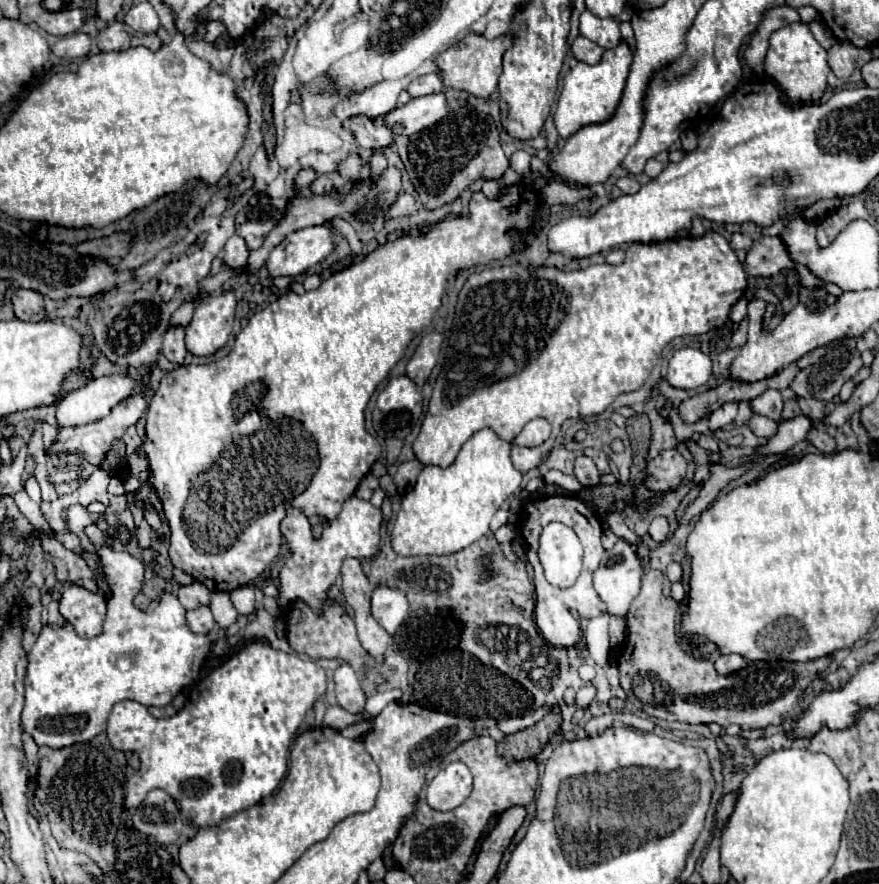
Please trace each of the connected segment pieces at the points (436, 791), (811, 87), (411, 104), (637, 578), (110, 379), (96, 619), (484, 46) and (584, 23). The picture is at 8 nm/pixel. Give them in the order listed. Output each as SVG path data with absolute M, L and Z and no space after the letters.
M451 762L429 782L427 804L439 812L455 810L471 794L471 788L471 770L463 762Z
M793 22L771 34L769 50L765 56L765 72L775 78L781 92L789 104L813 104L819 102L827 90L827 74L831 72L827 64L827 50L813 38L811 30L803 22Z
M429 94L411 98L407 104L397 106L385 116L385 122L391 130L403 134L417 134L423 128L433 126L441 118L447 116L445 94Z
M619 538L611 550L605 550L601 566L593 574L593 586L605 602L607 614L619 618L627 616L631 600L635 600L641 590L641 574L641 562L627 540Z
M113 374L113 376L105 376L105 378L93 378L87 386L67 392L57 402L57 422L59 422L59 426L81 426L81 424L99 420L99 418L107 416L107 412L111 412L111 408L115 408L115 404L119 404L127 396L137 394L141 390L141 386L143 386L141 378L133 378L131 374Z
M81 586L63 588L63 598L59 600L59 612L69 622L75 632L83 638L99 636L103 632L107 602L101 594L93 594Z
M477 34L465 36L459 44L447 48L437 56L437 66L443 70L443 84L447 88L465 90L475 98L489 98L497 88L497 78L503 70L503 54L511 48L511 36L499 36L495 40L487 40Z
M585 10L581 14L581 26L579 26L579 30L581 30L581 34L585 38L589 38L591 42L599 44L605 50L617 48L619 42L621 42L619 24L613 18L597 18L589 10Z

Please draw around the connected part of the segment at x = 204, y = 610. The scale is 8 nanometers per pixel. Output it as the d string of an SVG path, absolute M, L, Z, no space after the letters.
M199 606L191 612L187 612L187 626L195 634L209 634L215 626L215 620L211 616L211 610L207 606Z

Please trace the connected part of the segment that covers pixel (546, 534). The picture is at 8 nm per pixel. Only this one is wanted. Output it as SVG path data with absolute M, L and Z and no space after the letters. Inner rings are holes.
M547 524L541 534L539 560L545 576L559 588L571 586L581 574L583 548L575 532L563 524Z

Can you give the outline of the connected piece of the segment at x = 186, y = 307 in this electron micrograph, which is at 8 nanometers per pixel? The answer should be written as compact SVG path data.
M185 302L177 308L177 312L173 314L171 318L171 324L179 324L179 326L187 326L191 322L191 316L193 316L193 310L195 310L195 302Z

